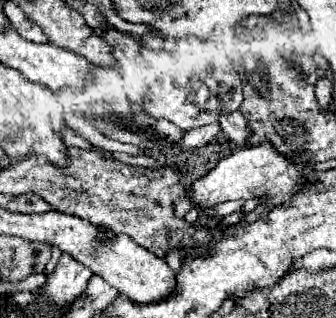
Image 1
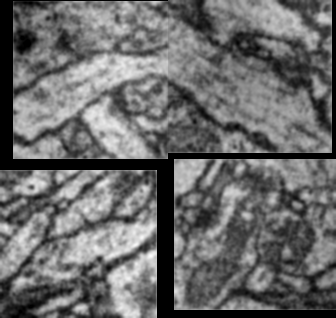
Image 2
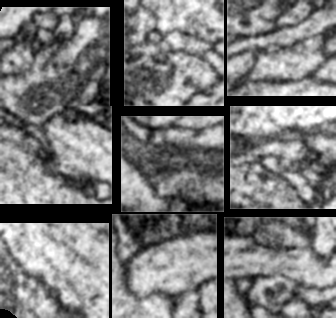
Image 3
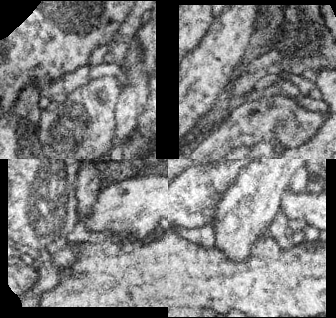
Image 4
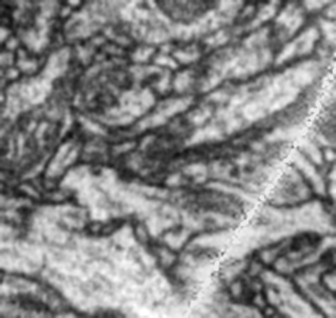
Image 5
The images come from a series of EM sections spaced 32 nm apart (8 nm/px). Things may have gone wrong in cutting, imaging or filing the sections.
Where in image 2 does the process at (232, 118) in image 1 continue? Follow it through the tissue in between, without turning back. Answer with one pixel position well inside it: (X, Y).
(261, 278)

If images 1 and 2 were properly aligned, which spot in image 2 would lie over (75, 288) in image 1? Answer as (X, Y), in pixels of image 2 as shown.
(96, 128)

